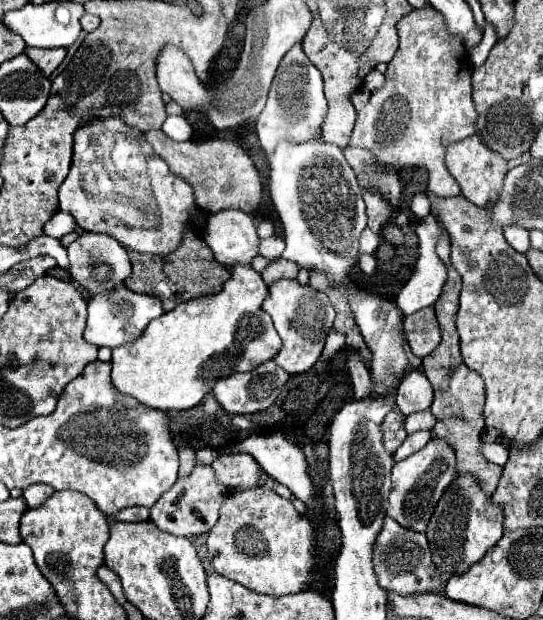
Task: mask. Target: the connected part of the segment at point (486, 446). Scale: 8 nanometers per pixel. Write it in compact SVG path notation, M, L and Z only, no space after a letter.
M482 442L482 456L492 462L492 464L498 464L498 466L504 466L506 460L508 460L508 450L506 446L502 444L490 444L490 442Z

